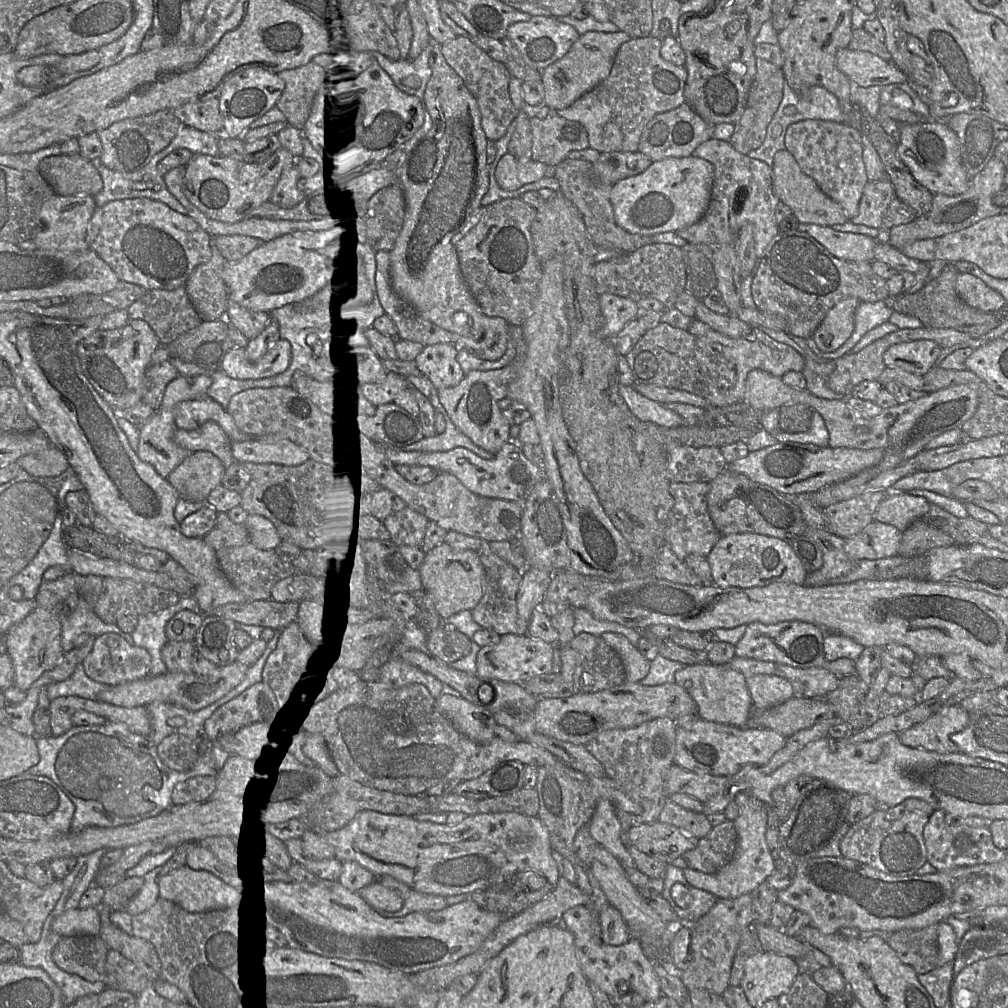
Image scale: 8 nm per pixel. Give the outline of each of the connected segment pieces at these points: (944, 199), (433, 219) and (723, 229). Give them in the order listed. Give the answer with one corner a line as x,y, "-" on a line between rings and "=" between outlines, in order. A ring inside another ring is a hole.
993,156
984,169
971,178
970,187
966,192
957,196
934,194
931,210
907,224
891,228
887,243
899,250
915,241
941,237
967,228
982,219
1001,214
1002,207
993,203
993,196
1005,187
1006,171
1004,164
=
431,39
428,64
431,68
431,77
424,91
423,102
431,117
432,127
418,140
416,145
409,152
406,152
406,160
399,170
399,184
402,188
405,199
405,214
400,234
394,243
394,247
390,251
391,285
396,294
408,302
422,318
455,334
457,340
453,346
457,351
465,349
479,359
496,361
500,359
506,351
508,343
508,327
510,325
500,317
488,317
484,314
462,277
457,252
453,245
453,236
461,231
471,215
481,207
481,200
489,187
488,164
486,162
487,138
481,126
481,115
475,98
466,88
461,77
446,62
441,52
441,43
=
716,138
701,143
692,155
714,166
710,201
704,215
697,222
675,232
688,243
734,244
739,230
745,224
751,224
756,255
760,259
767,245
780,232
774,216
780,200
773,191
772,167
764,161
739,153
729,141

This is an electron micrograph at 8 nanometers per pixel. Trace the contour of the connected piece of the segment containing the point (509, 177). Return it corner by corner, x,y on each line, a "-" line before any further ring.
510,153
503,155
495,168
495,179
500,188
516,190
545,176
547,165
535,160
521,162

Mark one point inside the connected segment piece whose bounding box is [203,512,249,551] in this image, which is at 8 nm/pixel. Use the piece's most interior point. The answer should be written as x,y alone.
225,533

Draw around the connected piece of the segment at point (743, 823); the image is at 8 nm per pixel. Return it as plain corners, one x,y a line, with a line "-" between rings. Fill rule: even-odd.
746,792
737,793
734,801
739,808
739,816
734,821
738,843
732,860
713,874
706,874
687,866
683,869
689,884
710,892
718,900
735,899
743,894
750,894
776,869
776,862
772,858
766,842
768,820
766,806
761,801
755,801

